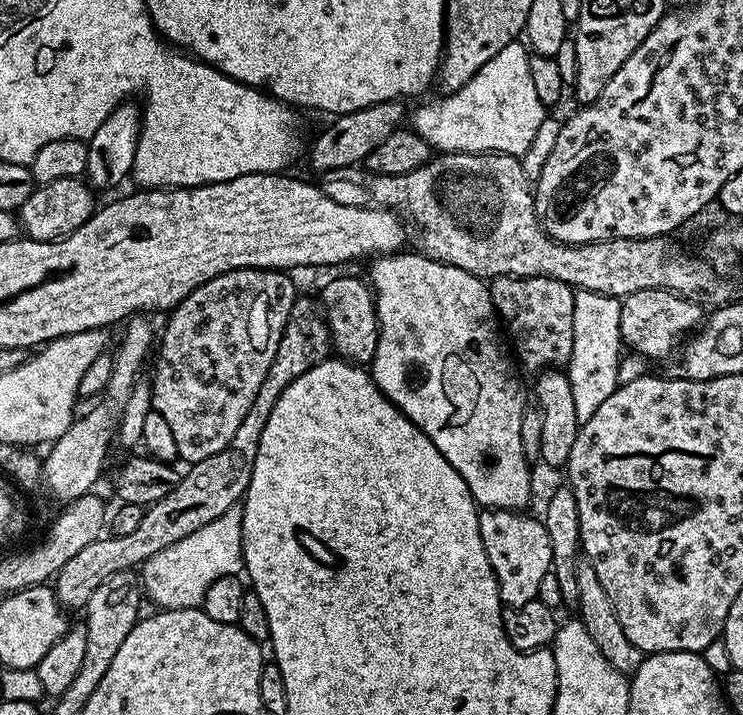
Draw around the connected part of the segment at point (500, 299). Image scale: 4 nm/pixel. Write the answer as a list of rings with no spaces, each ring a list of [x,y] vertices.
[[[498,276],[491,281],[490,291],[496,315],[506,329],[511,347],[517,348],[514,356],[521,365],[524,363],[532,374],[567,365],[574,350],[576,297],[570,285],[545,276]]]

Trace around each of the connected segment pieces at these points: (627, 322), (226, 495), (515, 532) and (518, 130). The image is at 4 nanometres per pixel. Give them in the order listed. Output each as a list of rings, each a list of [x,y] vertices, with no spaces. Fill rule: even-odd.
[[[661,288],[638,290],[623,297],[620,309],[622,310],[621,341],[627,347],[629,344],[632,347],[629,349],[633,353],[645,358],[668,356],[672,348],[673,352],[679,349],[685,337],[697,331],[706,316],[705,309],[701,305]]]
[[[304,294],[297,295],[294,306],[290,310],[290,318],[282,330],[282,342],[278,342],[278,354],[274,362],[270,362],[270,370],[266,370],[266,382],[262,382],[258,390],[258,398],[254,398],[254,406],[250,406],[246,418],[242,418],[242,426],[238,426],[234,438],[230,438],[230,442],[222,450],[218,450],[218,454],[210,454],[210,458],[202,458],[202,462],[191,465],[187,469],[188,473],[185,471],[181,475],[178,486],[174,486],[174,490],[170,490],[166,498],[147,505],[142,516],[142,523],[134,530],[134,534],[122,534],[121,536],[108,534],[90,542],[90,546],[82,546],[82,550],[78,550],[78,554],[74,554],[74,558],[70,558],[70,562],[66,562],[66,566],[62,566],[60,573],[54,577],[56,600],[61,608],[84,610],[94,590],[112,575],[139,569],[151,556],[158,554],[158,550],[166,550],[166,546],[174,546],[174,542],[182,542],[186,534],[194,534],[194,530],[202,530],[206,522],[214,522],[218,514],[226,514],[230,506],[243,501],[244,494],[250,486],[250,478],[254,474],[254,458],[258,458],[258,442],[262,438],[266,418],[270,418],[270,410],[274,410],[282,390],[286,390],[286,386],[290,386],[294,378],[306,374],[323,360],[329,359],[332,332],[328,329],[328,322],[321,305],[313,297],[312,300]]]
[[[485,508],[480,512],[480,533],[482,546],[486,546],[486,558],[490,558],[490,566],[498,582],[498,594],[501,605],[517,608],[526,602],[536,599],[538,586],[542,578],[552,571],[552,551],[550,550],[550,534],[546,530],[543,519],[524,516],[523,511],[510,508]]]
[[[523,43],[502,46],[466,86],[449,92],[445,100],[432,100],[416,113],[411,113],[410,127],[437,153],[441,152],[501,152],[507,156],[524,158],[532,148],[546,109],[542,98],[534,90],[530,78],[530,52]]]

